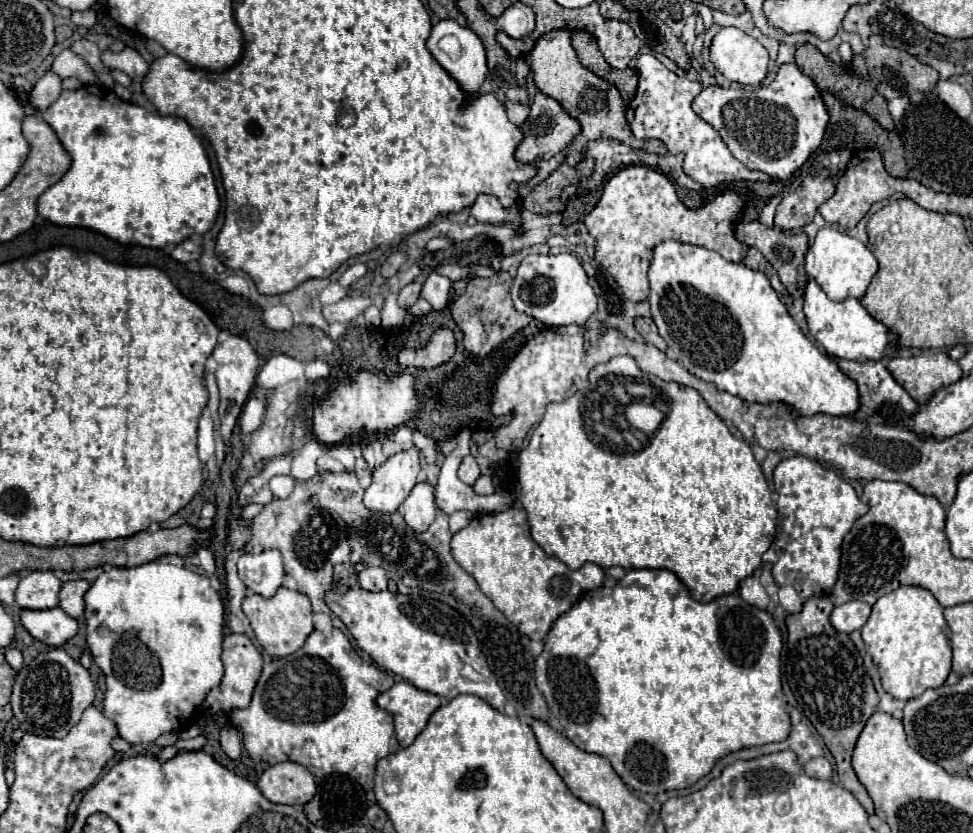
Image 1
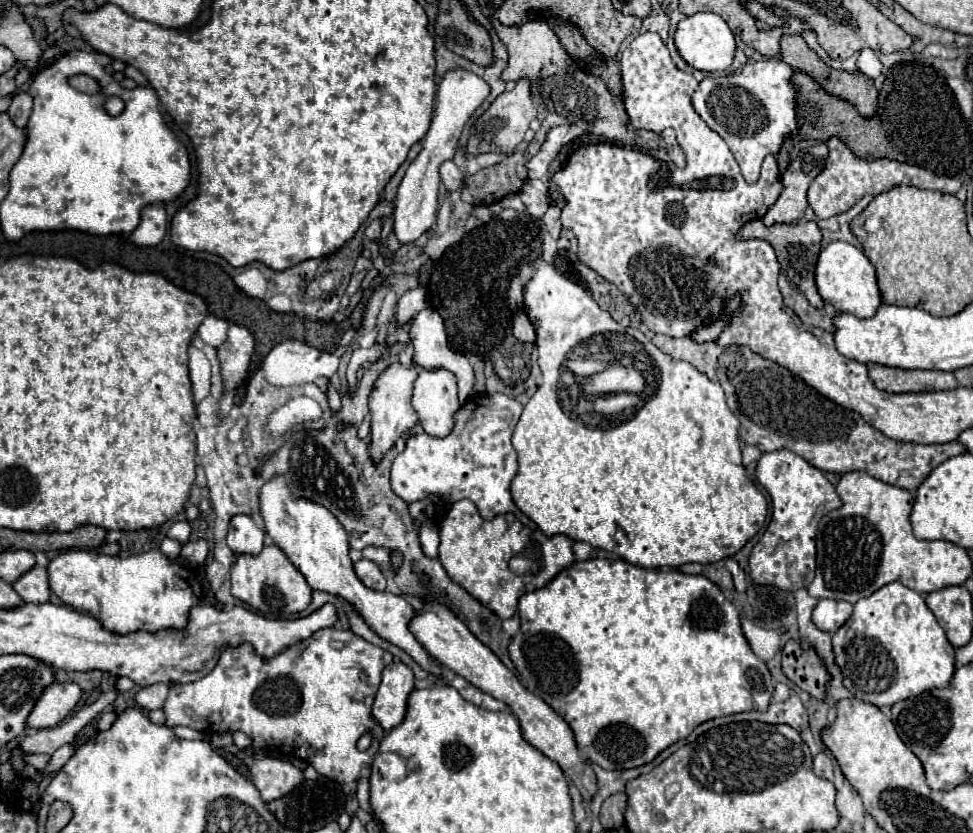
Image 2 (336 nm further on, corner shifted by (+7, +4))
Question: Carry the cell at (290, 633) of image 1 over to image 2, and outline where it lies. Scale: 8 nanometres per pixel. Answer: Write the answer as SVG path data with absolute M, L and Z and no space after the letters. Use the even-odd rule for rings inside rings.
M266 545L258 557L240 555L232 567L230 581L230 593L264 615L296 615L312 601L312 589L306 579L276 545Z

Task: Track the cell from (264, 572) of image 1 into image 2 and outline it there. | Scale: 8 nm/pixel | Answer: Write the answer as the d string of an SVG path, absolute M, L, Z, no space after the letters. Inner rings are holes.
M236 515L228 529L228 547L236 555L260 555L264 547L264 533L254 525L252 517Z

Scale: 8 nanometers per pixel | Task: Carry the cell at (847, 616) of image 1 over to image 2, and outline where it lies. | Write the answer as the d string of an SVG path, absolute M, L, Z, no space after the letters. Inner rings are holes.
M820 599L818 605L814 607L812 621L816 623L818 629L834 633L834 631L838 631L846 623L850 613L852 613L852 605L848 601Z

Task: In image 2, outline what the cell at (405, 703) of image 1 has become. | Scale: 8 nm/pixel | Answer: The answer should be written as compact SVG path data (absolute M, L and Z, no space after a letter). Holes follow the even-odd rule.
M390 665L382 673L382 683L374 699L372 715L386 729L400 725L406 713L408 695L414 691L414 673L404 665Z

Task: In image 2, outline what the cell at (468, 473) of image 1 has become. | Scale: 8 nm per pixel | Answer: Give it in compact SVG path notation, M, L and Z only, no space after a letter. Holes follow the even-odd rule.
M422 369L414 381L412 407L420 417L424 433L430 437L446 437L454 429L454 415L460 409L456 397L456 379L452 373L444 369Z

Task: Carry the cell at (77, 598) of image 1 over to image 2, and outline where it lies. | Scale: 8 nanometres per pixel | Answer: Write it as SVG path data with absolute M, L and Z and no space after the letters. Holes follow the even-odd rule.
M32 567L28 573L24 573L16 583L14 583L16 593L26 601L26 603L44 603L50 601L52 589L48 583L48 571L46 567Z

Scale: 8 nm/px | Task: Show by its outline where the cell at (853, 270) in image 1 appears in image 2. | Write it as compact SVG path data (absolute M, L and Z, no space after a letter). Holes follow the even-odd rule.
M834 241L822 247L818 263L816 263L814 279L816 279L816 287L822 299L832 303L834 309L838 311L846 311L856 317L872 317L876 309L882 305L872 263L866 259L866 255L858 247L846 241Z

